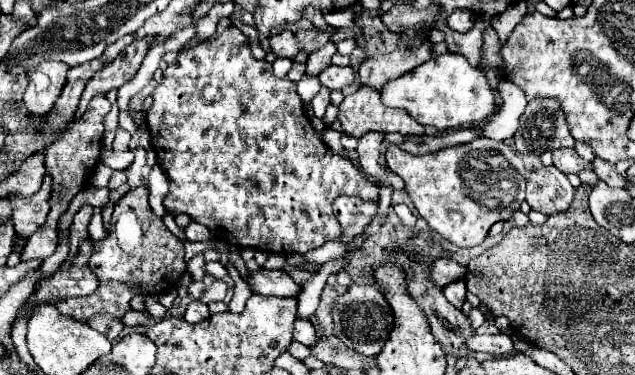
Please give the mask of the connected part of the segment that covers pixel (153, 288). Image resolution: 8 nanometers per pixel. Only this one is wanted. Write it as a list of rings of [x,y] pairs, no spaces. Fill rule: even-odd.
[[[144,186],[140,188],[134,188],[134,190],[128,190],[116,204],[114,204],[114,214],[112,214],[112,224],[110,224],[110,230],[106,234],[106,238],[102,238],[100,242],[92,242],[94,250],[92,250],[92,256],[90,256],[90,270],[96,274],[98,278],[98,290],[86,298],[64,298],[64,302],[56,302],[56,310],[60,310],[60,314],[64,316],[70,316],[70,318],[76,318],[78,322],[84,322],[88,324],[88,320],[94,316],[94,314],[108,314],[116,320],[122,320],[124,314],[130,308],[130,300],[138,294],[144,294],[144,296],[156,296],[156,294],[162,294],[166,288],[172,288],[182,272],[186,270],[186,260],[184,260],[184,244],[164,226],[162,218],[158,218],[150,204],[148,204],[148,190]]]

